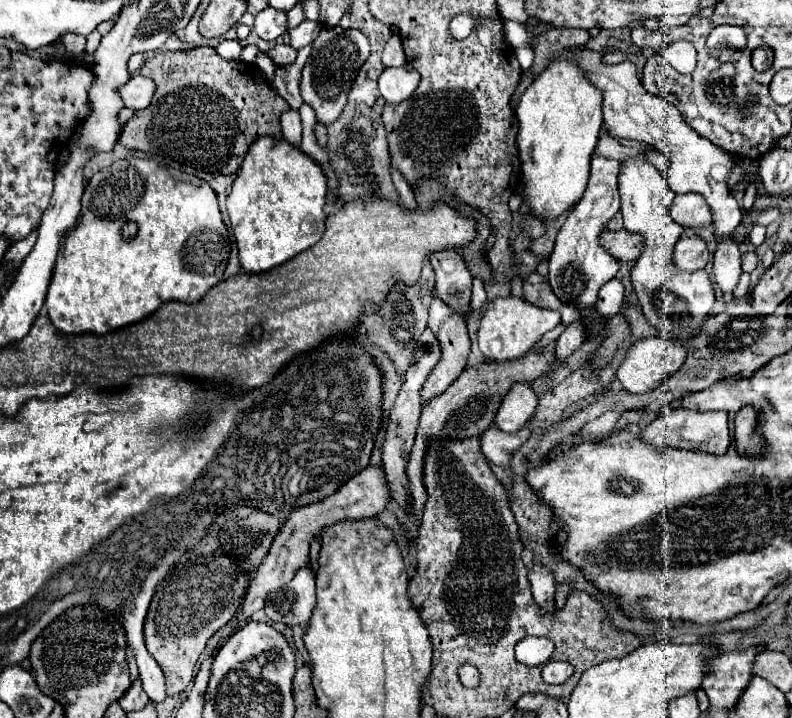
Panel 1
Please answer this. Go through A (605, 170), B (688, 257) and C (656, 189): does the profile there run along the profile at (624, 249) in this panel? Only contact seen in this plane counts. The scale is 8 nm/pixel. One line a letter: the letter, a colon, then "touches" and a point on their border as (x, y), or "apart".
A: touches (607, 249)
B: apart
C: touches (643, 240)

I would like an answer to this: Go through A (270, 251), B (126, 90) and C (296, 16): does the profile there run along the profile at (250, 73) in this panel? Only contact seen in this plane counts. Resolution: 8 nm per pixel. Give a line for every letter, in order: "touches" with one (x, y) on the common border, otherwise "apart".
A: touches (251, 145)
B: touches (153, 93)
C: apart

